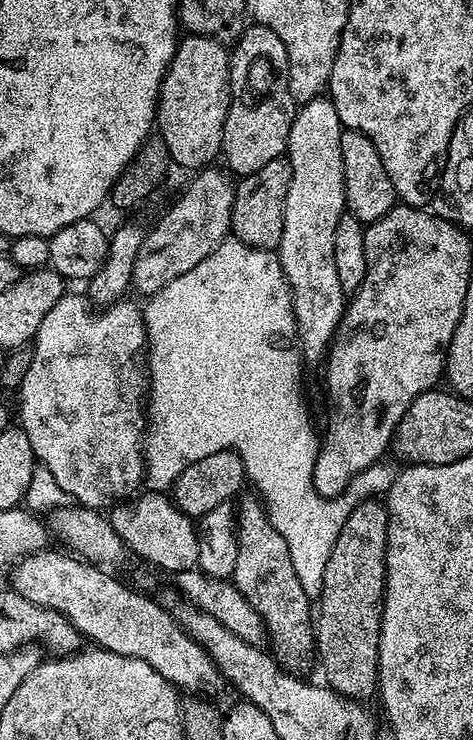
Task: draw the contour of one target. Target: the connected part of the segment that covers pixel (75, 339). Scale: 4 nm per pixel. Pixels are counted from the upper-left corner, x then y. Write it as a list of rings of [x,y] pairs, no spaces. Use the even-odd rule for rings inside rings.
[[[66,294],[42,318],[42,326],[38,326],[36,339],[31,345],[33,357],[30,370],[18,389],[20,396],[19,427],[23,428],[26,438],[30,438],[30,446],[34,450],[37,461],[58,481],[58,486],[66,490],[66,494],[77,505],[97,510],[111,509],[113,504],[119,504],[129,498],[135,497],[141,491],[144,479],[144,434],[146,431],[146,372],[142,367],[142,357],[146,352],[148,331],[144,325],[144,313],[139,307],[131,304],[131,299],[125,298],[119,304],[109,304],[97,310],[83,295],[72,296]]]

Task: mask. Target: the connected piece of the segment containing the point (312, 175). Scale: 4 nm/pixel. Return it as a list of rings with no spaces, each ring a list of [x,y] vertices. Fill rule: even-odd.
[[[317,98],[303,101],[297,107],[296,117],[290,126],[287,157],[292,167],[290,190],[286,194],[286,210],[282,226],[282,242],[278,249],[280,265],[292,291],[292,305],[296,318],[296,334],[305,365],[325,359],[332,346],[340,320],[346,307],[346,293],[338,282],[338,266],[334,266],[334,234],[338,222],[346,215],[344,207],[344,171],[342,170],[342,134],[345,129],[334,110],[331,99]]]

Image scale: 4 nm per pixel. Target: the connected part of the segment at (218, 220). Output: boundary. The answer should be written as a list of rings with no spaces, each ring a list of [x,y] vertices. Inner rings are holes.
[[[209,166],[201,168],[196,176],[184,188],[184,193],[168,208],[168,213],[153,228],[147,229],[140,247],[138,258],[134,262],[132,288],[140,291],[144,298],[151,298],[162,286],[174,282],[174,278],[182,278],[186,270],[194,270],[202,258],[206,258],[223,240],[229,239],[232,230],[232,211],[236,197],[236,184],[233,177],[223,167]]]

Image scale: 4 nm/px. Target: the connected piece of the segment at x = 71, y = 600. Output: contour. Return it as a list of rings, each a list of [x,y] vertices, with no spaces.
[[[64,550],[52,551],[35,552],[24,557],[20,563],[11,565],[11,591],[22,594],[22,598],[26,598],[38,606],[58,610],[80,631],[81,637],[88,639],[89,636],[95,647],[105,648],[106,651],[114,654],[142,658],[146,662],[150,662],[150,666],[154,666],[154,670],[158,670],[158,674],[162,674],[179,689],[210,690],[217,686],[219,680],[222,680],[222,674],[216,661],[209,655],[208,649],[202,647],[173,619],[171,611],[165,605],[163,608],[158,601],[151,600],[150,597],[143,596],[142,593],[135,592],[132,588],[127,588],[122,581],[115,580],[108,573],[111,571],[105,570],[103,567],[89,564]]]

